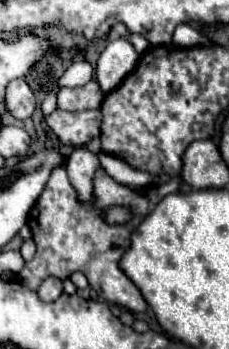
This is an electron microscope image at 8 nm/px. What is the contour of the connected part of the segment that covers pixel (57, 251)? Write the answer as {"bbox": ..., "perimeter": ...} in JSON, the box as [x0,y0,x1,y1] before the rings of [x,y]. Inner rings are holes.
{"bbox":[19,166,149,312],"perimeter":[[[55,166],[43,194],[39,196],[37,204],[29,214],[29,228],[37,244],[37,254],[33,260],[25,264],[23,272],[19,274],[19,280],[27,288],[37,290],[39,284],[49,276],[65,280],[79,270],[87,276],[89,286],[95,288],[103,300],[119,304],[131,312],[145,312],[147,310],[145,298],[141,296],[139,288],[121,270],[119,262],[123,254],[131,248],[131,230],[135,230],[135,226],[143,222],[143,218],[147,218],[149,214],[149,200],[133,192],[131,188],[117,184],[103,168],[99,168],[95,174],[95,198],[97,198],[95,204],[77,202],[77,194],[69,184],[65,168]],[[109,204],[129,206],[133,210],[133,220],[123,226],[105,224],[101,218],[101,210]]]}

